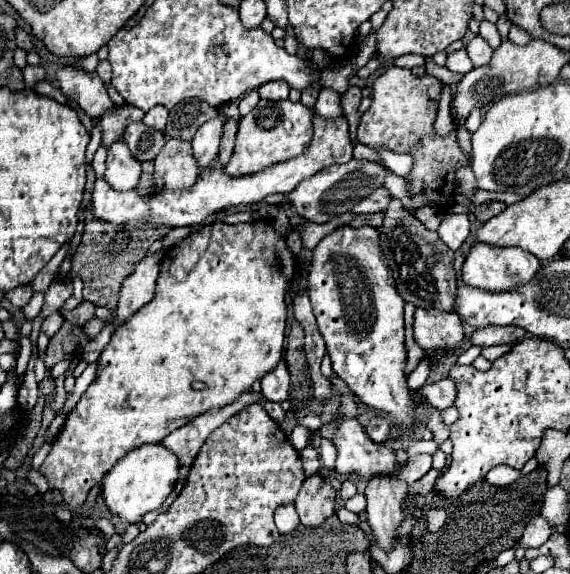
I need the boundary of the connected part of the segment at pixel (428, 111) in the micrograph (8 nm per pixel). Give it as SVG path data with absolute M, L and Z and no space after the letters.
M387 68L375 78L371 88L371 106L361 116L357 126L357 140L369 148L387 146L393 152L409 152L415 158L415 168L407 176L409 192L413 194L413 208L423 204L447 206L455 190L455 170L469 160L459 150L455 134L441 138L433 130L433 120L437 114L441 82L431 76L417 78L407 68Z

